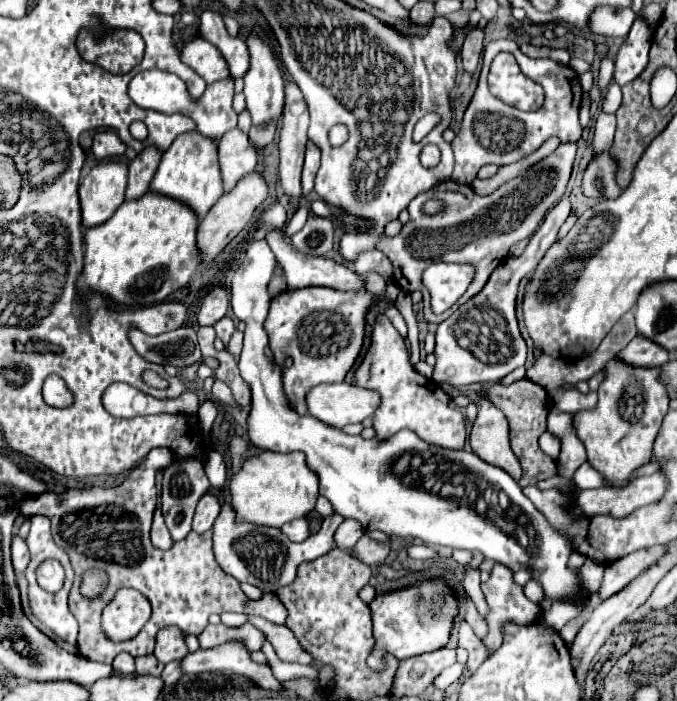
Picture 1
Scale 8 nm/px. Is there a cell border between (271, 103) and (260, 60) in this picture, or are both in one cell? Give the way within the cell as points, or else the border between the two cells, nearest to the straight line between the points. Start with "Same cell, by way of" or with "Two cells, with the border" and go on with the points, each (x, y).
Same cell, by way of (274, 101), (276, 79)

